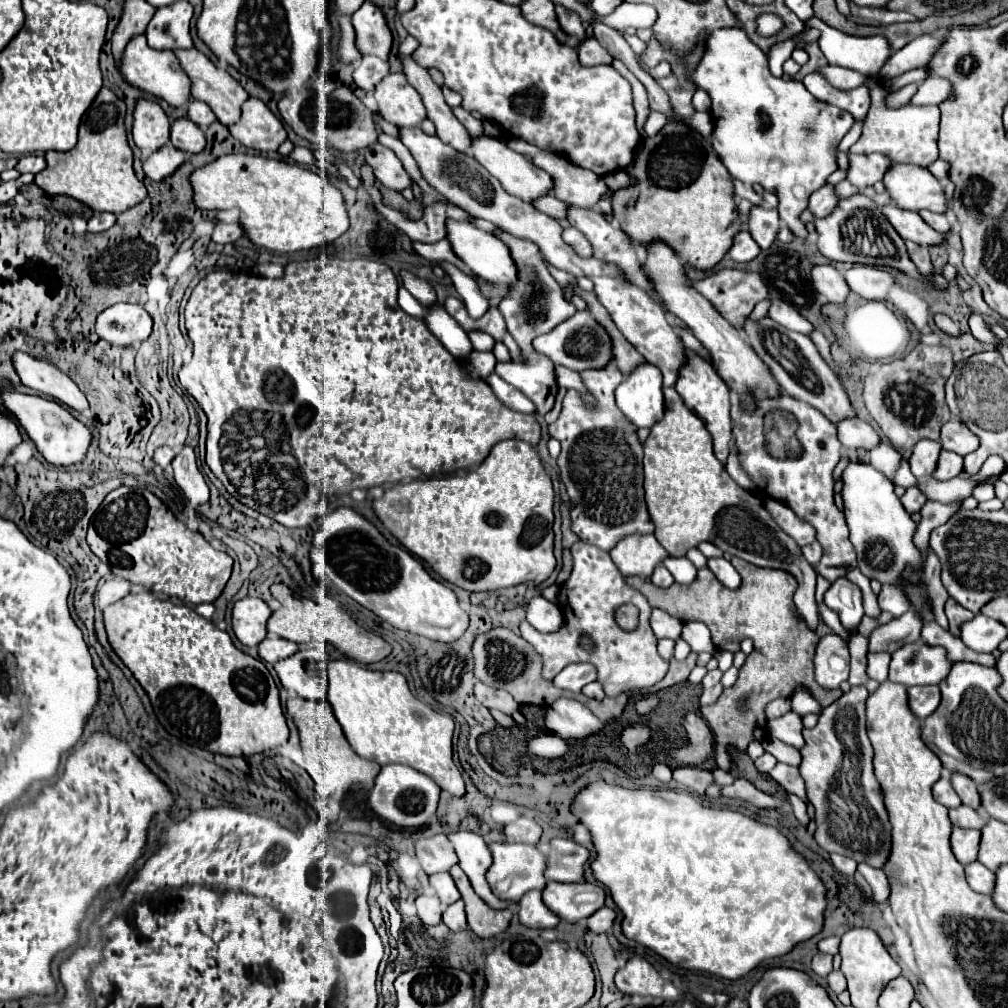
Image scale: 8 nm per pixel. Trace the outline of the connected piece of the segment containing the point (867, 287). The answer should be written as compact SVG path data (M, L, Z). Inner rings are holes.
M856 265L844 273L846 283L854 293L858 293L864 299L878 299L884 301L888 291L896 285L896 279L892 273L880 267L868 267L868 265Z

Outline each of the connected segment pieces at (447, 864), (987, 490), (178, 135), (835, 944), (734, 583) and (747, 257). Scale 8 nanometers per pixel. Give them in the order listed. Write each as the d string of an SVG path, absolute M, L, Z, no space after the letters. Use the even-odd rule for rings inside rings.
M434 835L430 839L418 839L416 841L416 857L428 875L448 871L452 865L458 863L456 851L446 835Z
M982 483L982 485L978 485L978 487L974 489L972 495L974 495L978 501L988 501L988 499L994 497L994 485L990 485L990 483Z
M188 117L172 121L170 141L174 147L178 147L186 153L200 153L206 145L204 133L200 131L198 125L192 125L192 121L188 121Z
M828 937L822 939L817 947L820 952L825 954L835 955L839 952L840 938L838 937Z
M708 559L708 569L716 575L716 579L728 587L728 589L738 589L740 587L740 573L732 567L728 559Z
M740 231L734 237L734 245L732 245L732 249L728 253L730 253L730 257L734 261L748 263L748 261L752 261L760 253L760 247L756 245L756 241L752 239L752 235L748 231Z

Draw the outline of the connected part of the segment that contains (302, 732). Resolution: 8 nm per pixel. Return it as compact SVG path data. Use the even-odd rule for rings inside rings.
M300 697L300 725L296 725L296 727L299 739L290 739L289 736L288 746L284 746L284 758L285 755L289 755L286 757L299 755L300 748L294 742L296 740L298 740L297 742L300 741L303 756L290 759L290 761L294 761L298 767L302 767L312 777L314 783L317 784L317 780L322 779L322 773L324 775L324 784L326 779L328 785L332 787L334 797L342 797L354 785L362 785L366 789L370 789L374 785L374 779L380 771L380 765L376 761L368 761L368 759L360 757L352 751L350 743L346 741L344 733L342 733L340 723L334 717L332 705L328 701L308 701L308 699ZM348 749L350 749L350 753L348 753Z

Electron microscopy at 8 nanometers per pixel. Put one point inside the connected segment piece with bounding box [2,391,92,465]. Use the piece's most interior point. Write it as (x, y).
(63, 440)

